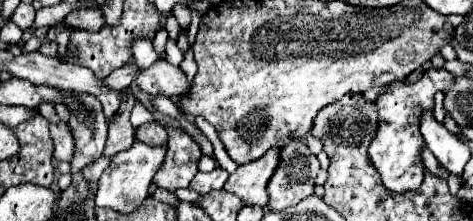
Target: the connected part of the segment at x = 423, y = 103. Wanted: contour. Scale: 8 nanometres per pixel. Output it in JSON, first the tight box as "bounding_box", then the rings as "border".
{"bounding_box":[367,68,453,194],"border":[[[429,68],[423,72],[423,76],[417,82],[397,80],[385,88],[383,94],[375,100],[377,112],[379,112],[379,128],[375,138],[371,140],[371,146],[367,148],[369,162],[375,166],[375,170],[381,176],[383,186],[389,192],[405,194],[419,190],[423,182],[423,158],[421,152],[425,148],[423,136],[419,132],[419,118],[421,112],[435,108],[435,94],[439,90],[445,90],[453,84],[453,74],[449,74],[445,68]]]}

